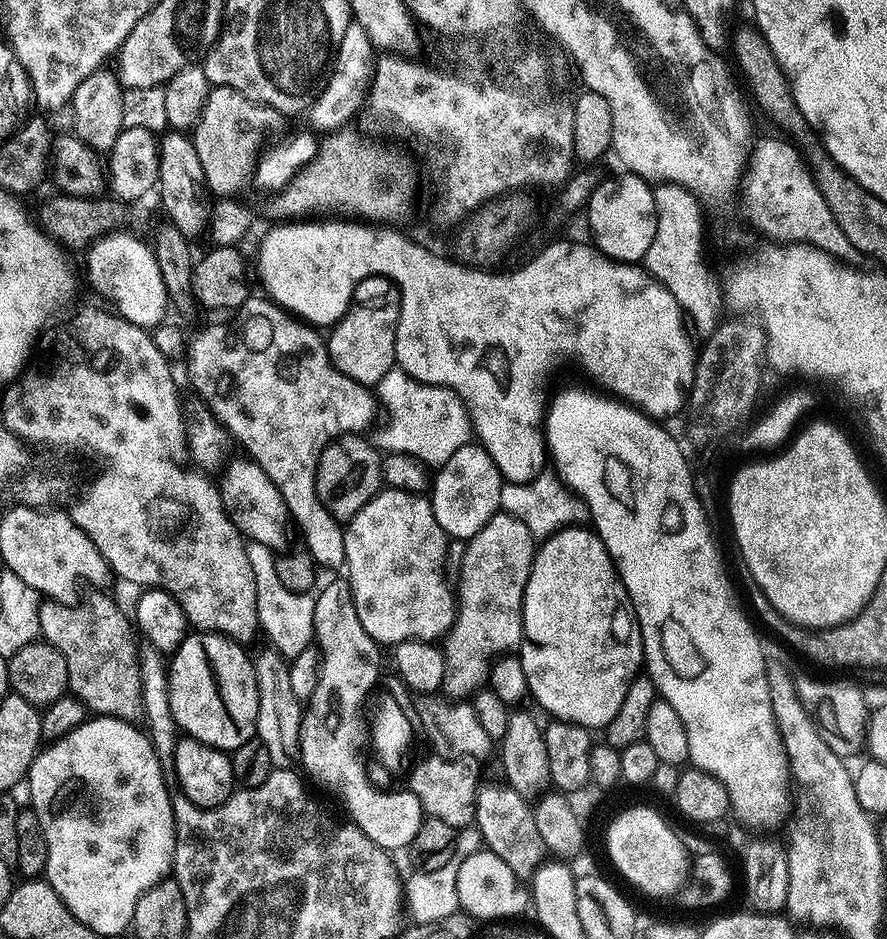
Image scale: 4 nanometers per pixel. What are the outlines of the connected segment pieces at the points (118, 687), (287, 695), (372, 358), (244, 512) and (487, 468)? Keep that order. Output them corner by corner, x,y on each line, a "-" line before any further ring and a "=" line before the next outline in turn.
96,596
89,604
58,604
45,599
40,605
40,636
53,644
66,658
68,671
68,692
83,702
85,709
96,716
113,716
128,724
136,724
144,719
142,702
142,678
140,677
140,654
134,624
124,617
124,612
108,596
=
267,650
254,660
256,685
258,686
258,722
256,736
270,750
273,765
278,768
289,767
290,762
300,759
300,718
302,701
290,686
289,661
275,650
=
367,276
352,291
348,311
331,325
326,343
332,365
354,382
375,386
398,360
400,289
387,276
=
251,458
243,459
229,459
223,469
224,477
218,480
222,506
228,517
234,522
236,529
240,531
240,535
251,543
261,544
273,550
287,549
289,547
290,517
286,502
282,498
278,486
274,486
274,482
270,482
266,470
262,470
262,466
258,466
=
476,442
463,444
439,467
430,488
432,509
439,526
456,541
467,542
499,511
504,479
493,459

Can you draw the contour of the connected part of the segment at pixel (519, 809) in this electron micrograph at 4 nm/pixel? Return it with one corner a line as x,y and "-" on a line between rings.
484,786
476,793
475,827
480,829
482,844
487,851
498,854
517,873
531,874
546,860
542,834
534,822
534,811
529,801
507,786

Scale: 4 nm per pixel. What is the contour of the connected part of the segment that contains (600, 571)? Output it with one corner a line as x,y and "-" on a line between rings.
591,527
561,528
537,547
530,578
524,587
524,639
518,657
531,699
536,699
549,712
549,717
589,730
607,728
614,714
618,714
630,682
641,675
644,643
628,591
606,546

